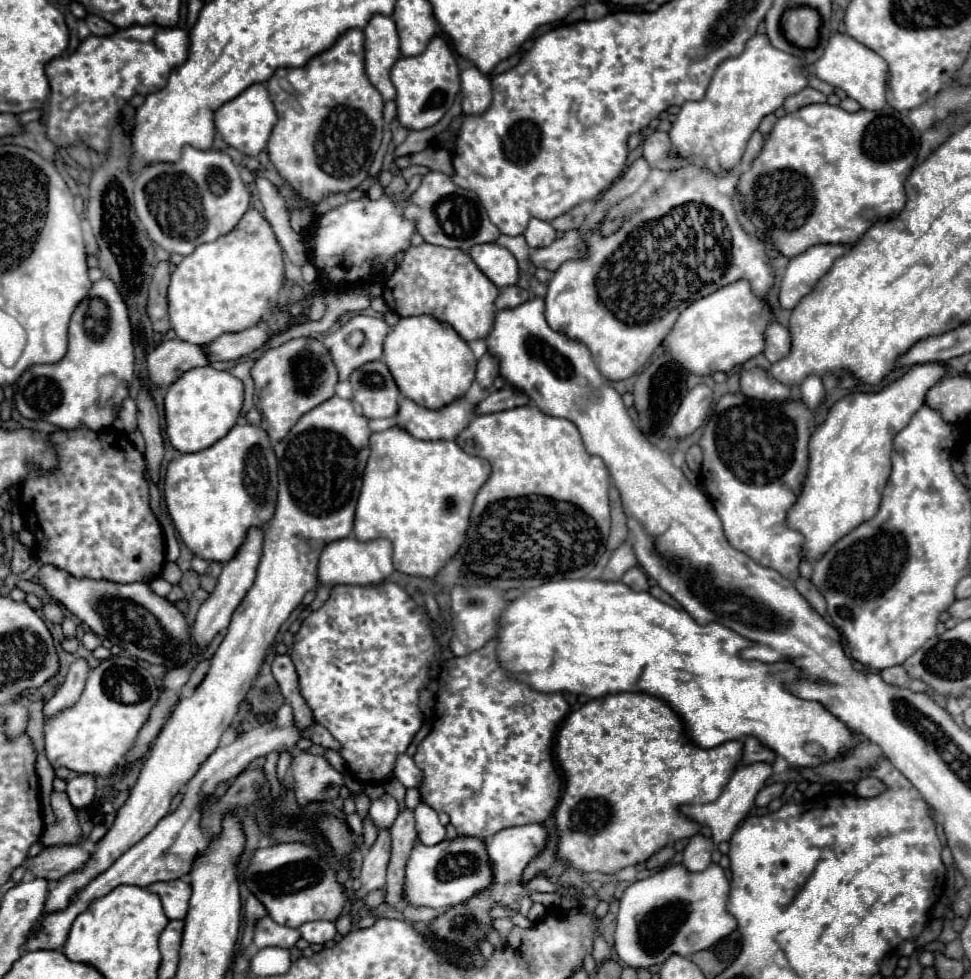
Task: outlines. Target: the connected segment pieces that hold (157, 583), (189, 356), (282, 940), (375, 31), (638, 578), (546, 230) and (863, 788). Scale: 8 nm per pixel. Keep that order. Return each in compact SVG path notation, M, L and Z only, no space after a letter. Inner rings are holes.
M162 577L152 579L152 581L150 581L150 587L152 587L154 593L160 595L160 597L166 597L166 595L170 593L170 589L172 589L172 585L170 585L166 579L162 579Z
M180 339L164 341L156 349L152 349L144 361L148 371L146 379L152 387L168 387L188 369L208 365L204 347Z
M262 917L254 925L254 943L258 949L284 947L290 949L300 939L300 931L274 923L270 917Z
M372 15L364 27L366 35L366 75L380 91L384 101L394 99L396 91L390 81L390 69L400 59L396 25L386 15Z
M640 567L628 569L624 573L624 577L622 577L622 583L628 585L630 589L634 589L634 591L648 591L648 587L650 587L648 585L648 577L644 575L644 571Z
M530 219L528 227L524 231L524 237L532 249L538 249L538 247L548 247L556 239L556 231L548 221Z
M872 775L862 777L862 779L856 783L856 795L858 795L858 797L878 797L878 795L884 793L884 791L886 791L886 785L884 785L880 779L872 777Z

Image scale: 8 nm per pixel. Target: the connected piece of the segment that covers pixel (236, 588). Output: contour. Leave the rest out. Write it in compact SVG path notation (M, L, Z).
M250 529L246 541L242 543L240 551L236 553L236 557L228 563L224 563L224 569L222 569L222 575L218 579L218 585L214 589L214 593L208 597L208 601L200 607L198 611L198 617L192 625L192 641L198 645L198 651L202 651L216 633L220 633L222 629L228 627L230 623L230 617L232 613L236 611L236 607L240 605L240 601L244 599L244 595L248 593L248 589L252 587L254 583L254 577L256 577L256 567L258 567L258 561L260 561L260 555L262 555L262 531L260 529Z

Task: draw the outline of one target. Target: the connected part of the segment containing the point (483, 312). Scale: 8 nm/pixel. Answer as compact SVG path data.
M430 243L408 247L404 259L398 263L394 273L386 279L384 301L400 317L430 315L444 321L460 333L464 341L484 339L494 321L494 299L498 287L476 267L470 255L462 249L444 249Z

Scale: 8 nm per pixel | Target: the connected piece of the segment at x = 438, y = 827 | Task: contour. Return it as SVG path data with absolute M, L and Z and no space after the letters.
M420 803L414 809L414 815L416 815L418 839L424 845L436 845L436 843L440 843L440 841L446 839L446 827L438 821L438 813L430 805Z

